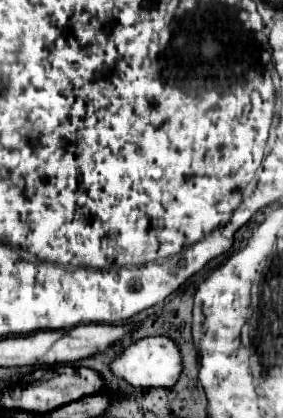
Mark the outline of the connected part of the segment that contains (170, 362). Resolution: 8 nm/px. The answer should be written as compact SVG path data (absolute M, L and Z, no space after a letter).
M145 337L133 341L129 347L123 349L123 353L111 361L109 369L115 377L127 381L133 387L173 387L181 373L181 355L177 345L169 337Z

